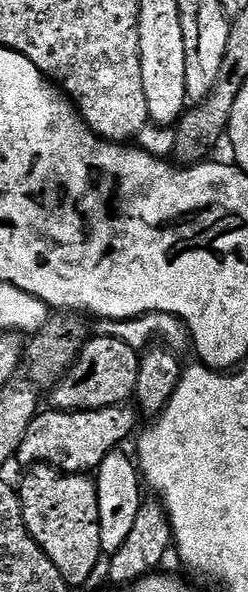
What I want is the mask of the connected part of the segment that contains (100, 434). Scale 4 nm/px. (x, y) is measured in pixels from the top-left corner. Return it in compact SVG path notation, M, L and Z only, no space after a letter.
M132 407L51 412L41 412L35 417L30 423L30 431L26 431L26 439L22 439L18 461L24 467L50 465L61 473L88 475L100 468L106 455L117 452L132 432L137 432L138 413Z

